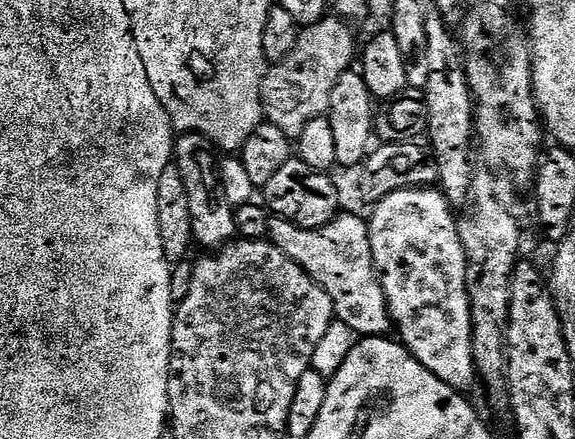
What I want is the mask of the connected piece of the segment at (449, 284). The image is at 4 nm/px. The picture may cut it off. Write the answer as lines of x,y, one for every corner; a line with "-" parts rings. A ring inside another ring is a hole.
437,187
388,194
368,216
372,262
386,295
397,339
440,382
469,393
478,371
472,350
472,310
466,289
466,255
452,205

